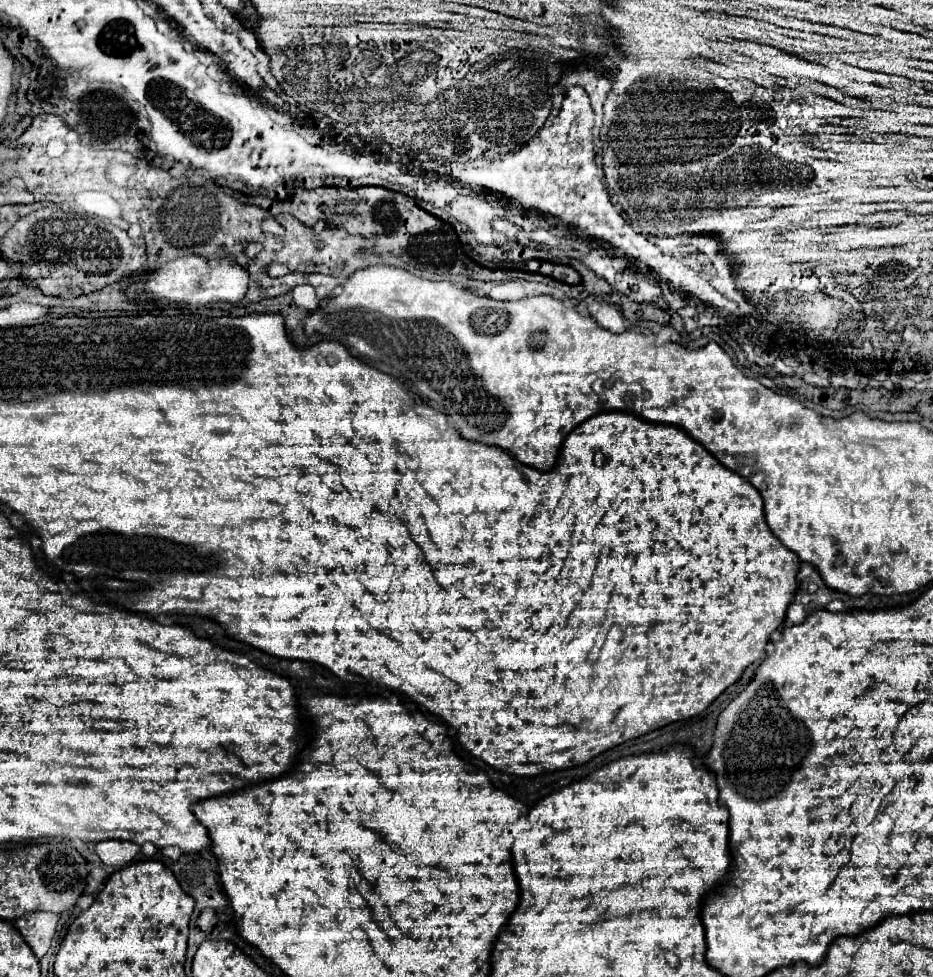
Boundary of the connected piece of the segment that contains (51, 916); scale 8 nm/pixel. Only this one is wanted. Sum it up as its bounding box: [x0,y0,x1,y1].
[14,911,60,959]

